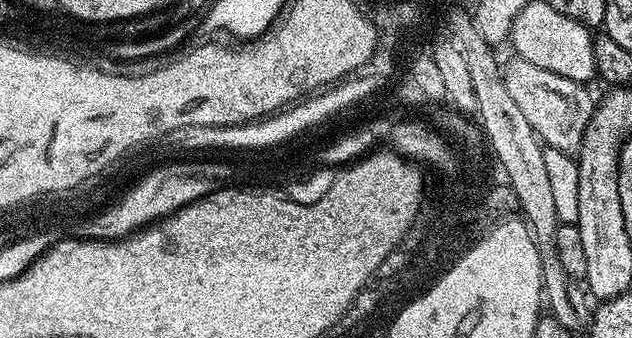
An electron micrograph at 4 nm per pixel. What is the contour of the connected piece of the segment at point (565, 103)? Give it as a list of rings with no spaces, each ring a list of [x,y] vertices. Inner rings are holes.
[[[513,57],[509,66],[503,67],[506,92],[518,104],[522,116],[526,116],[530,128],[534,128],[537,138],[544,146],[575,148],[579,151],[578,138],[584,138],[582,126],[586,120],[592,119],[594,96],[586,96],[582,88],[576,88],[576,82],[566,76],[558,76],[558,72],[546,72],[546,68],[538,68],[538,64],[530,64],[530,60]]]

